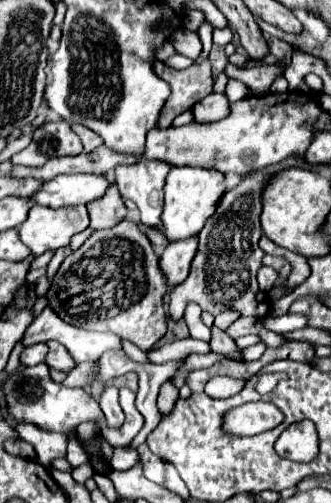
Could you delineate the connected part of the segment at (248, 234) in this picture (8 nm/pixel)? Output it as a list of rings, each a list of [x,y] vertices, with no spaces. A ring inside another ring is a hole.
[[[289,157],[279,165],[271,165],[271,167],[265,167],[263,171],[257,171],[253,177],[247,177],[235,189],[227,191],[221,197],[215,213],[207,219],[205,227],[199,233],[199,249],[191,263],[189,277],[181,285],[177,285],[171,293],[169,313],[173,321],[183,319],[185,307],[189,303],[197,303],[203,311],[209,311],[211,315],[219,315],[223,311],[237,311],[243,317],[261,317],[259,285],[257,285],[257,271],[263,267],[263,257],[265,257],[265,253],[257,245],[259,237],[263,235],[259,225],[261,191],[265,187],[267,177],[285,167],[313,169],[303,159]]]

